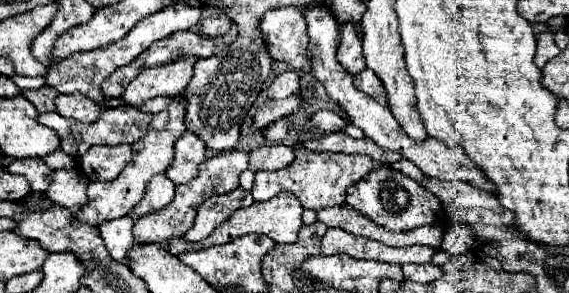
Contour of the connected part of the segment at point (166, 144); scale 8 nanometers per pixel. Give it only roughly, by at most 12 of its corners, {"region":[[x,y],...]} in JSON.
{"region":[[177,99],[131,145],[109,183],[89,181],[75,219],[99,227],[125,217],[165,173],[185,133]]}

